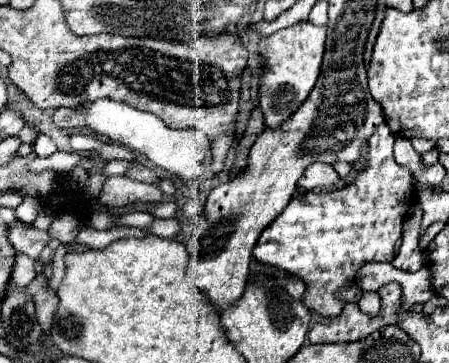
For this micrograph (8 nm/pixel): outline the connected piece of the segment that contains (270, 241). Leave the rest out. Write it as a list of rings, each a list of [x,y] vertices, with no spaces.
[[[381,124],[367,140],[369,152],[365,160],[365,168],[343,188],[335,192],[321,192],[321,194],[301,194],[295,196],[287,208],[263,230],[259,236],[259,242],[253,248],[253,256],[261,264],[275,266],[283,272],[295,274],[305,282],[305,294],[301,302],[315,310],[317,314],[325,318],[339,318],[343,306],[347,300],[337,298],[337,292],[341,288],[349,288],[355,284],[357,270],[367,262],[393,262],[395,258],[395,242],[401,238],[403,222],[409,218],[411,208],[415,204],[415,186],[411,170],[399,166],[393,158],[393,142],[395,134],[387,128],[387,124]]]

